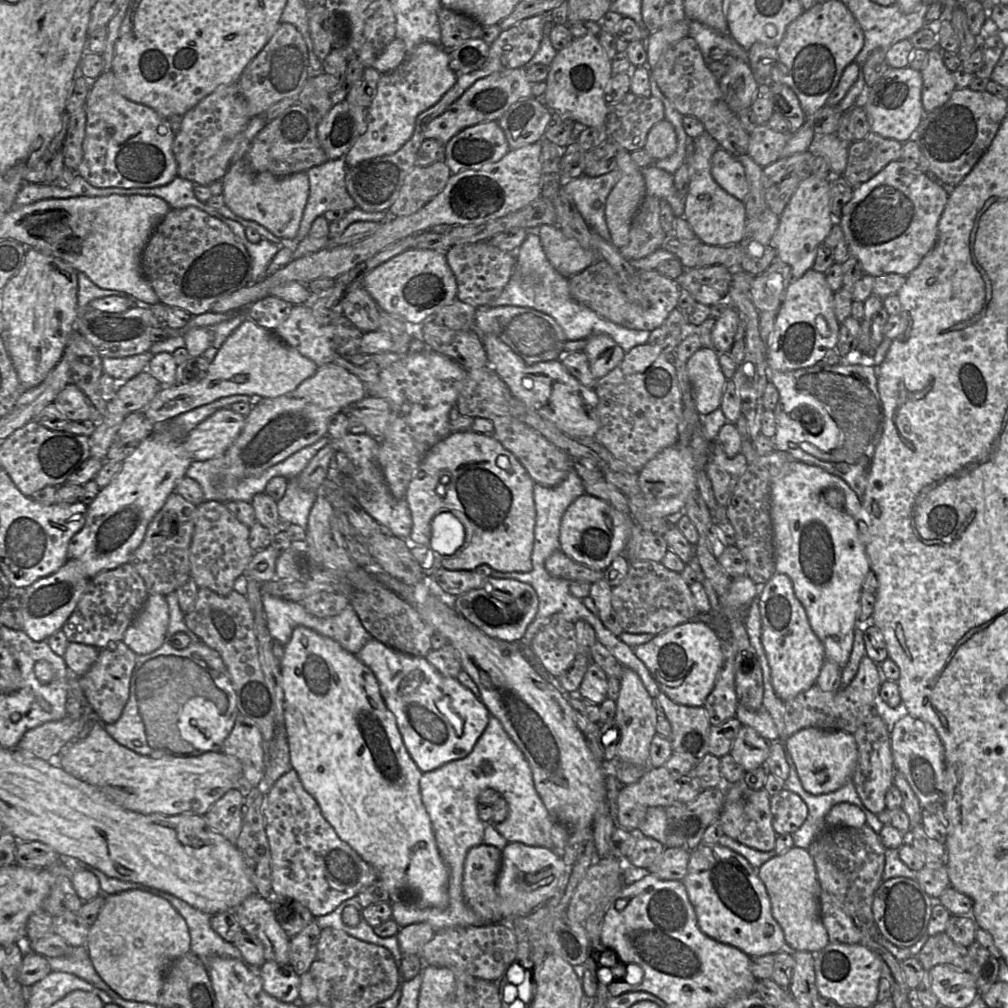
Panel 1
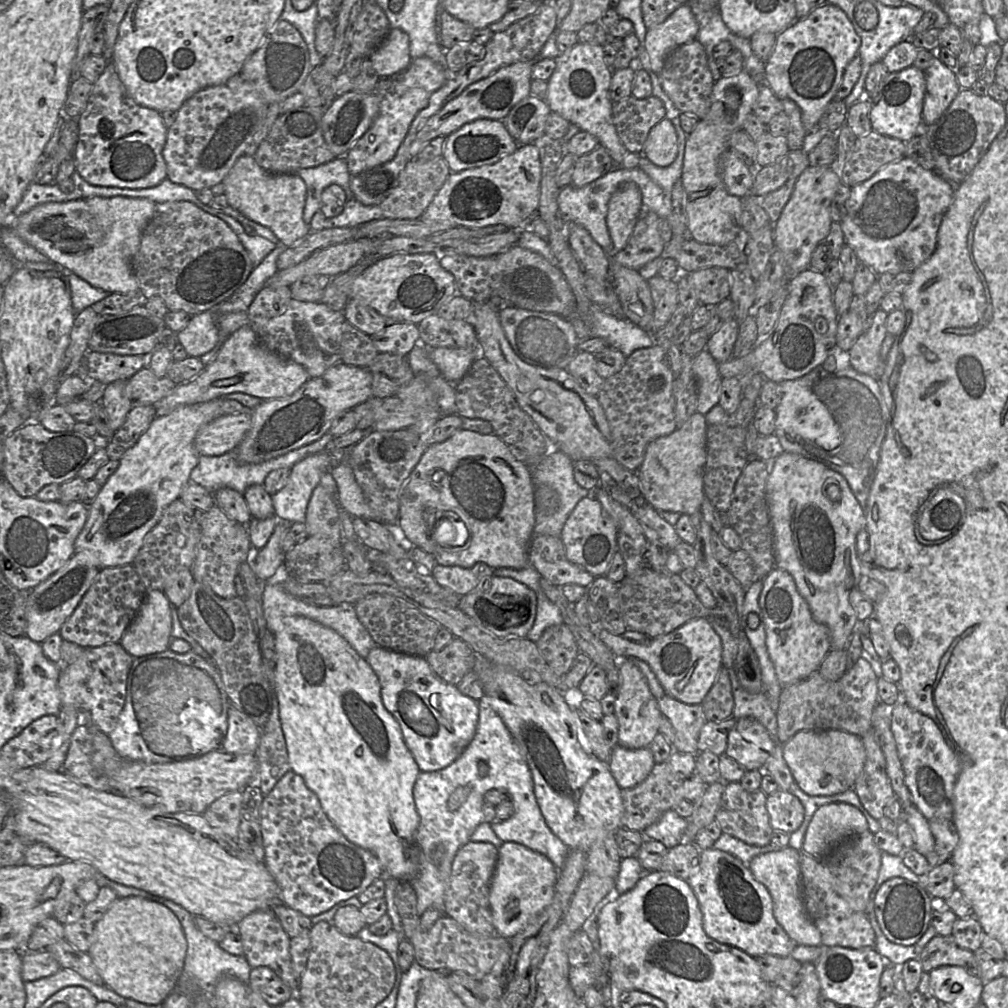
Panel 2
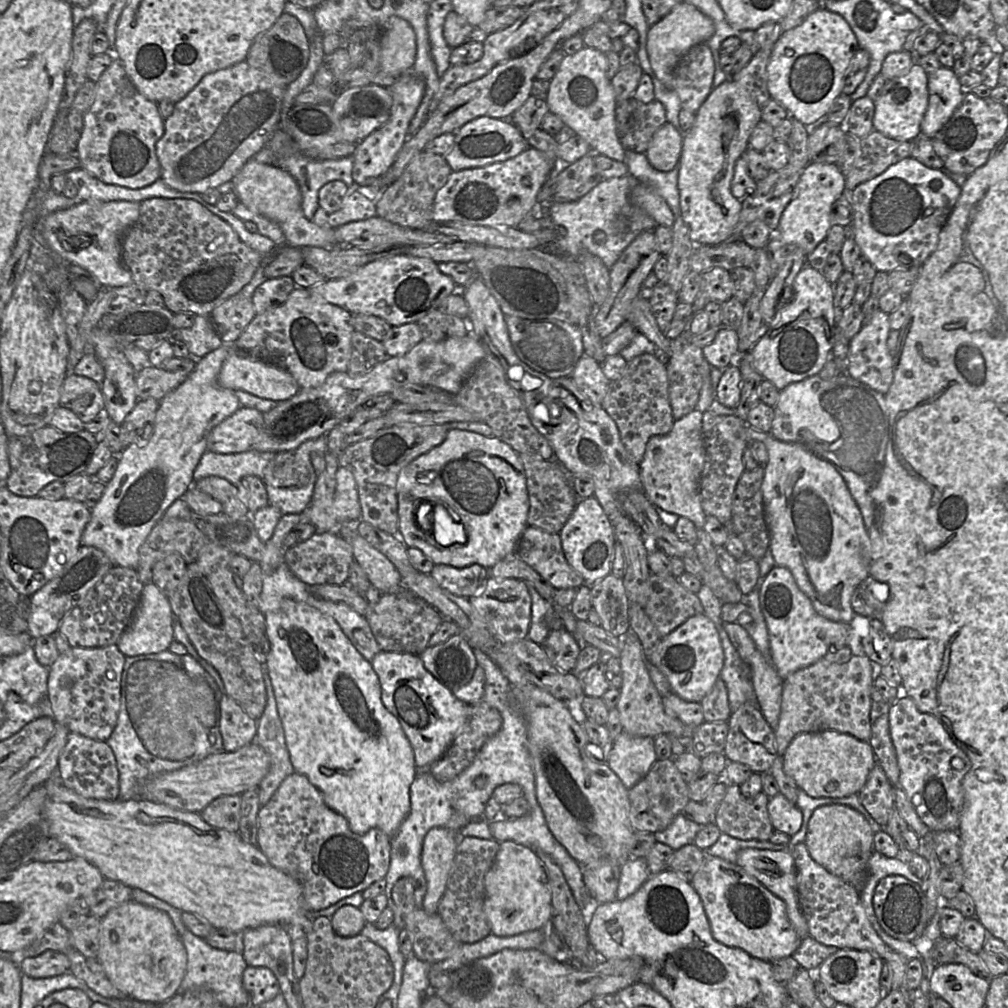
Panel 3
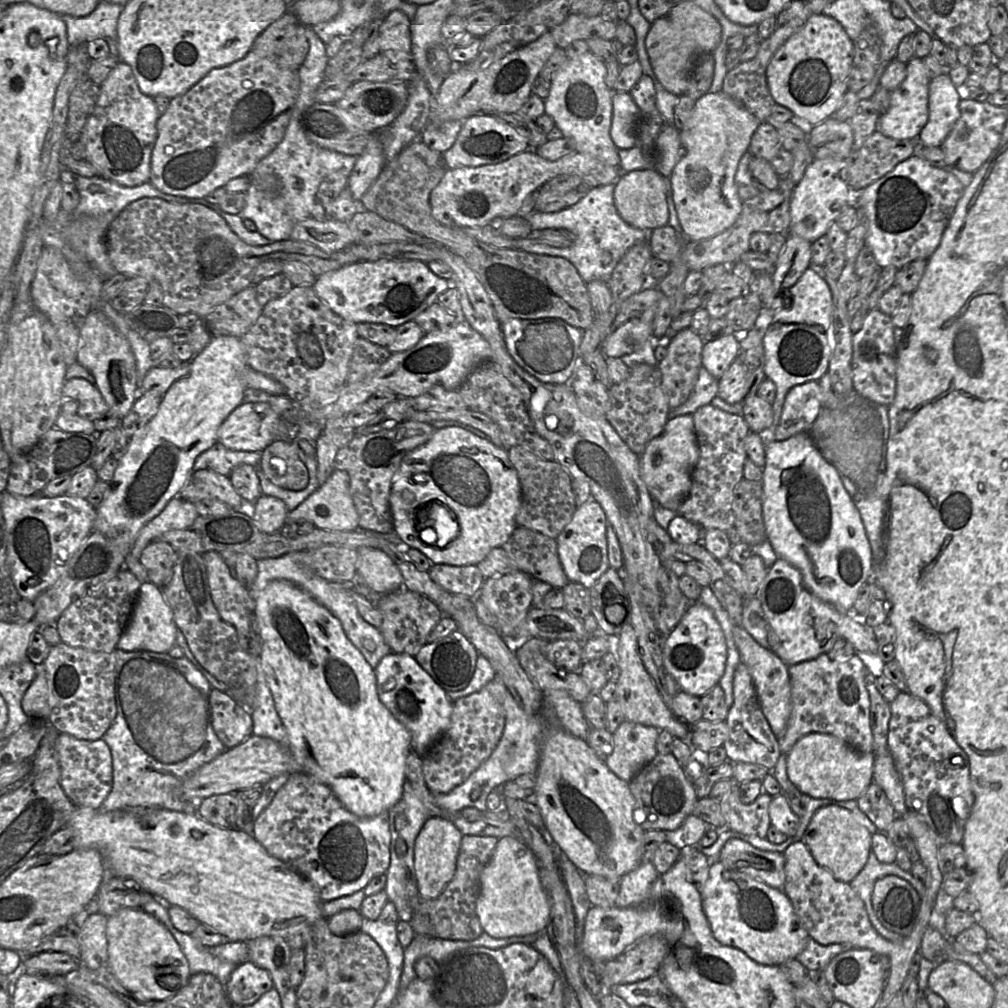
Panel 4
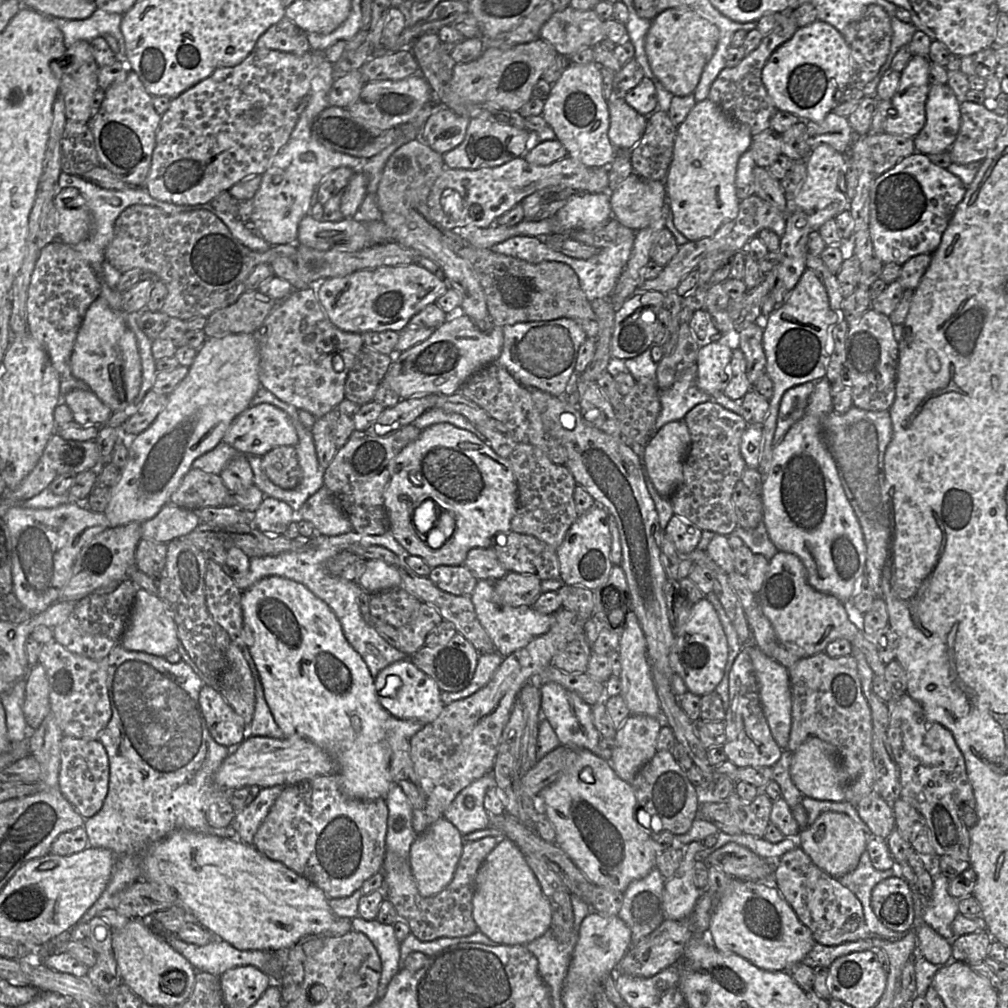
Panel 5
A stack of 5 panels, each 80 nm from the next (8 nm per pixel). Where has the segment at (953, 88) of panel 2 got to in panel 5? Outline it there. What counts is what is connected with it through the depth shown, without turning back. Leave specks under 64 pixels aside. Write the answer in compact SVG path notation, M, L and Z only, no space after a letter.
M948 84L930 85L926 122L913 138L915 152L925 155L948 151L961 125L960 101Z

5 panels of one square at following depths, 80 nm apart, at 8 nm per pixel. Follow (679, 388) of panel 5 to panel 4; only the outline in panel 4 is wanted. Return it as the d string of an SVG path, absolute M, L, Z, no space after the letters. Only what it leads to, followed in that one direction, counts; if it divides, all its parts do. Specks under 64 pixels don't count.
M701 367L695 387L688 400L677 408L670 409L669 419L693 414L698 408L710 404L717 396L718 381L705 368Z

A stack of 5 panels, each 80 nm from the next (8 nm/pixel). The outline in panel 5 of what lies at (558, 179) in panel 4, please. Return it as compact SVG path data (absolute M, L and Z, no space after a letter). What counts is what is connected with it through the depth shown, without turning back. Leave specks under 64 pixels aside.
M551 186L536 191L521 203L524 219L528 221L541 221L553 217L572 195L578 193L584 192L560 186Z

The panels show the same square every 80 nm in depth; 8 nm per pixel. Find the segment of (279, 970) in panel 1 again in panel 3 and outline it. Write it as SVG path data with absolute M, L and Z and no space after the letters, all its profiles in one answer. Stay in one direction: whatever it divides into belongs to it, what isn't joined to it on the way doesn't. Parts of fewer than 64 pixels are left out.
M247 966L243 973L243 986L249 995L250 1006L254 1007L281 993L276 976L267 967Z

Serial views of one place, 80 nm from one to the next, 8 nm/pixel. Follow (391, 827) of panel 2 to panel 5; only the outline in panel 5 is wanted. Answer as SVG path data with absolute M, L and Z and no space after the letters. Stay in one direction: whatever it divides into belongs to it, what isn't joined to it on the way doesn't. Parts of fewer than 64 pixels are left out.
M280 576L266 577L242 591L241 605L245 642L258 670L266 702L284 735L305 738L327 753L335 762L337 774L350 797L365 801L385 798L393 785L389 773L388 730L400 729L411 739L424 724L398 719L382 707L375 679L363 658L346 639L338 618L303 584Z

